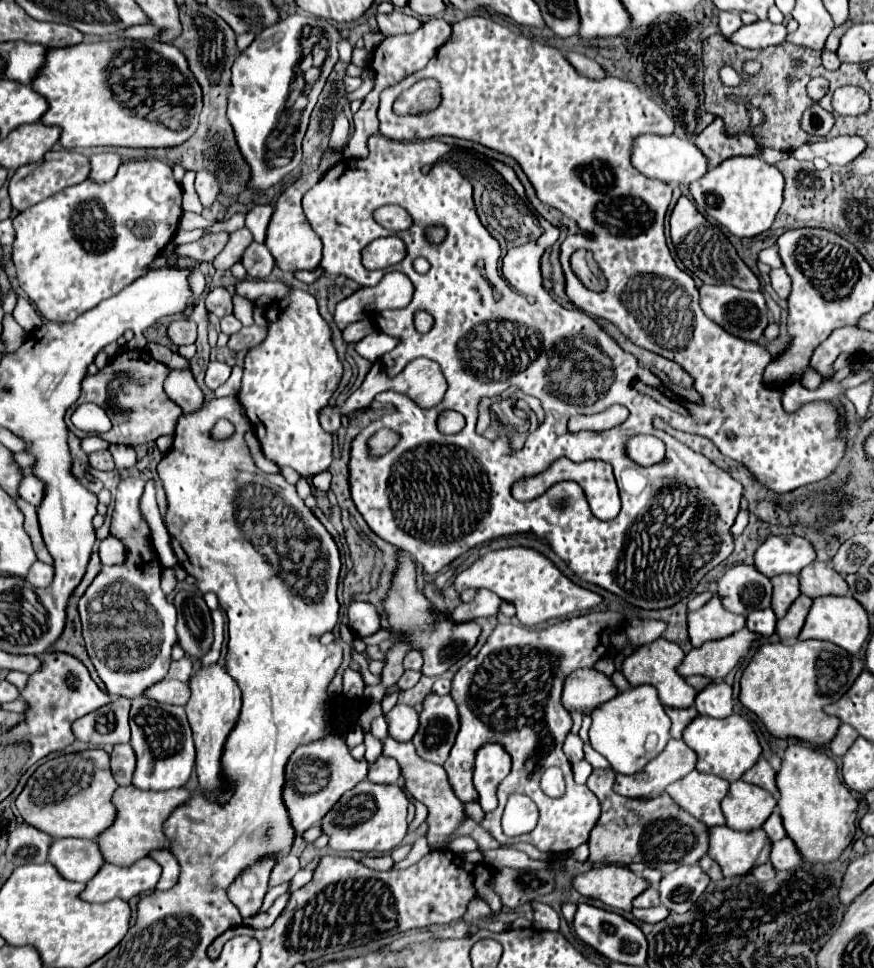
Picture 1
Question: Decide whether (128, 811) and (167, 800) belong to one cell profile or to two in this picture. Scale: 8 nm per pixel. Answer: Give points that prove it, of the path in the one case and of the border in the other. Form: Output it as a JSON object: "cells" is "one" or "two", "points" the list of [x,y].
{"cells":"one","points":[[149,806]]}

